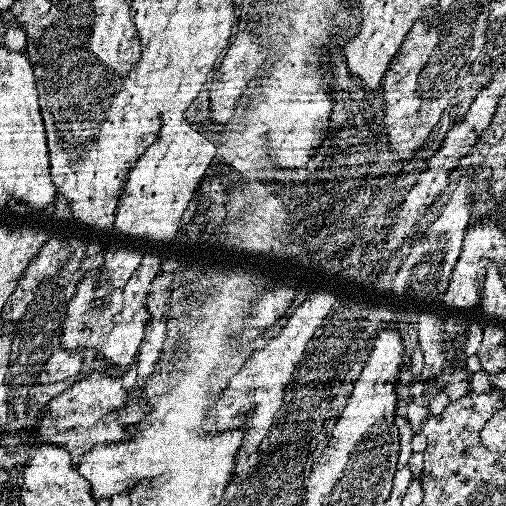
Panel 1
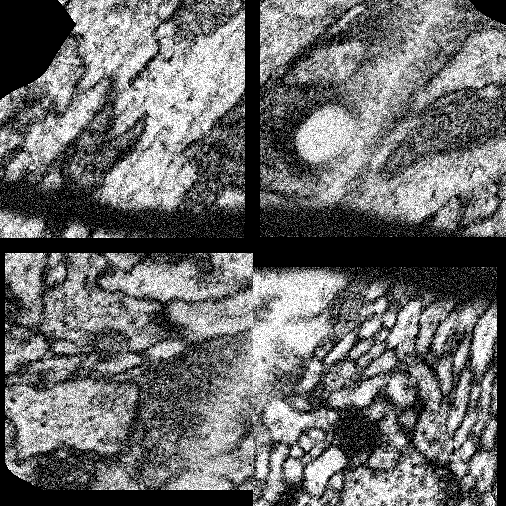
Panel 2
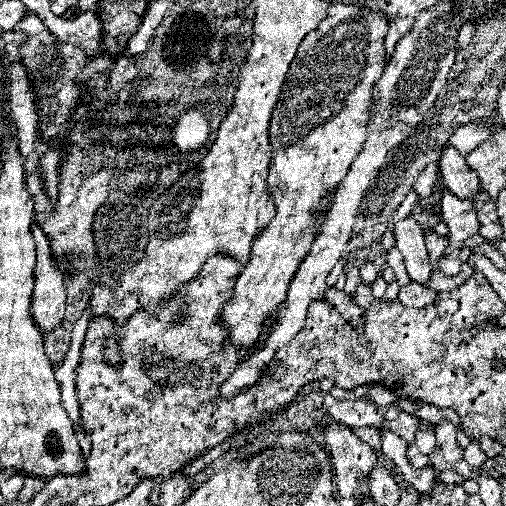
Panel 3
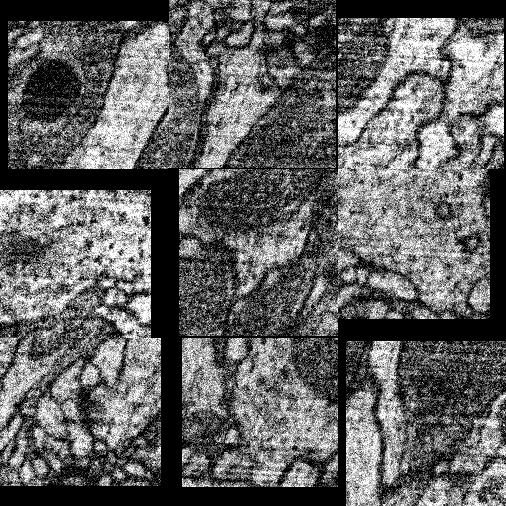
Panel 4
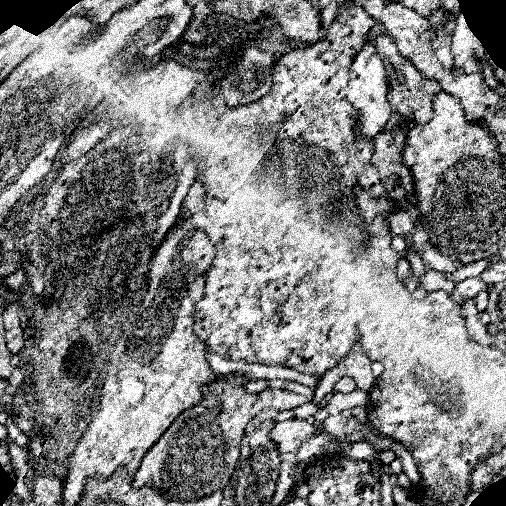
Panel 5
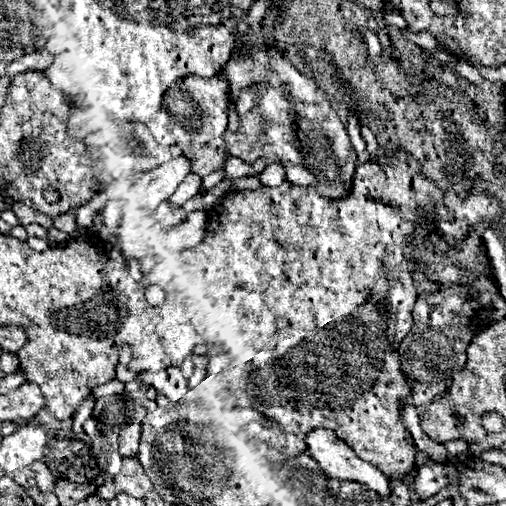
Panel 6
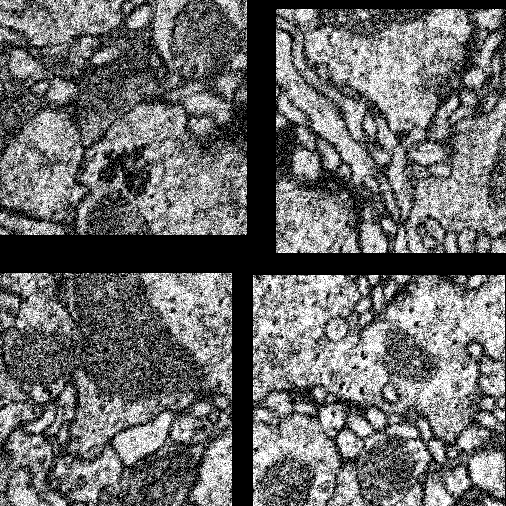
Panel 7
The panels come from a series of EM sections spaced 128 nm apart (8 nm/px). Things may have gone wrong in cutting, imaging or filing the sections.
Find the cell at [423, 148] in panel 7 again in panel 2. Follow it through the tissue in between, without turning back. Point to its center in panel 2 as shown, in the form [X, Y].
[490, 325]

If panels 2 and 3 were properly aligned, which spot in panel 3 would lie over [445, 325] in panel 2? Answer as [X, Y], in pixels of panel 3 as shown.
[462, 260]

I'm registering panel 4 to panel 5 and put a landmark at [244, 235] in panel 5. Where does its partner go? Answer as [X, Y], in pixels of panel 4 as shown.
[351, 161]

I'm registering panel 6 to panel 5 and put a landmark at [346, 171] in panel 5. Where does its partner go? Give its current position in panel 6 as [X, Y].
[303, 412]

